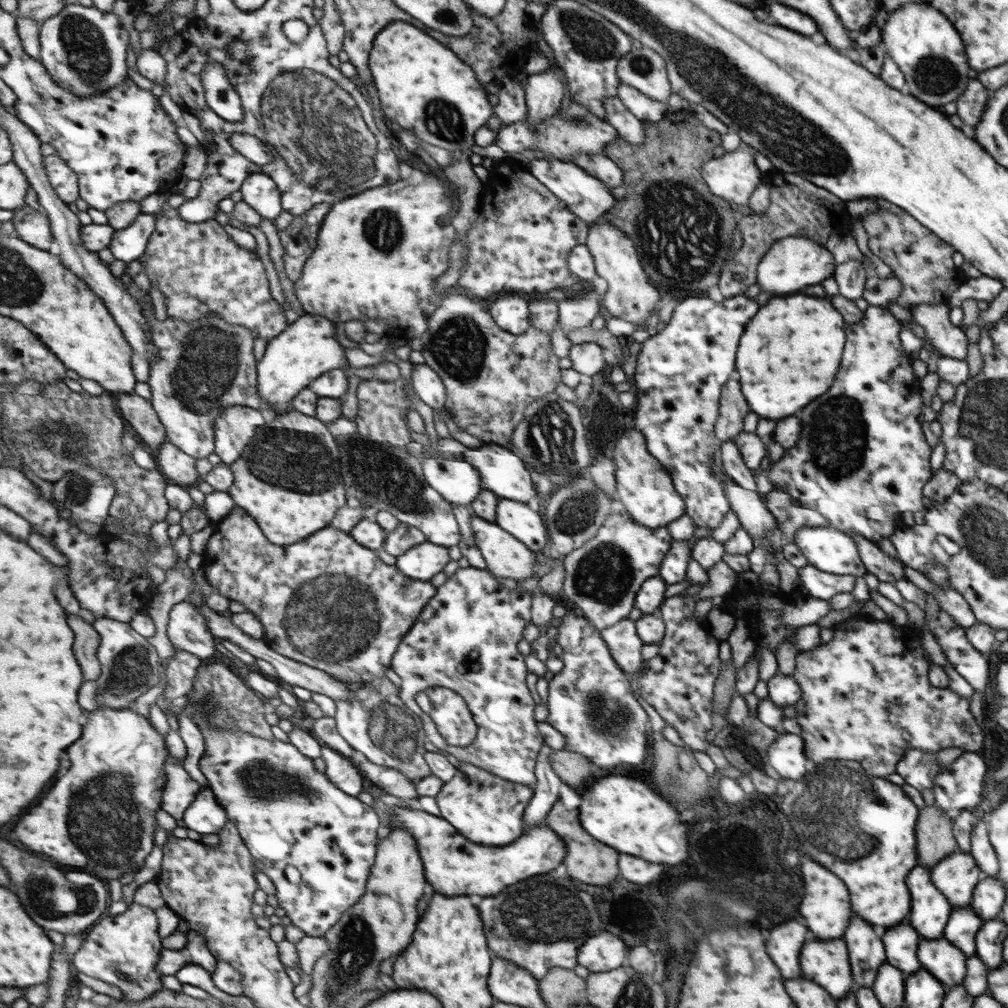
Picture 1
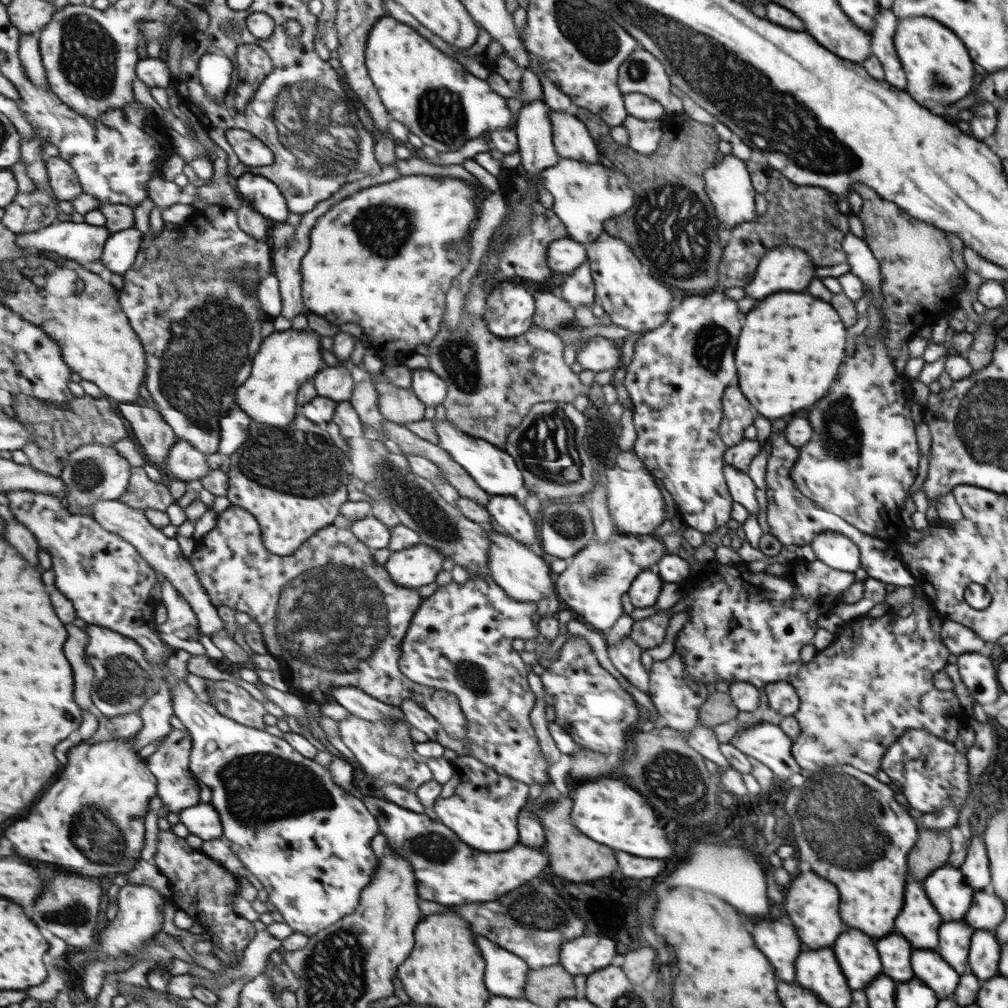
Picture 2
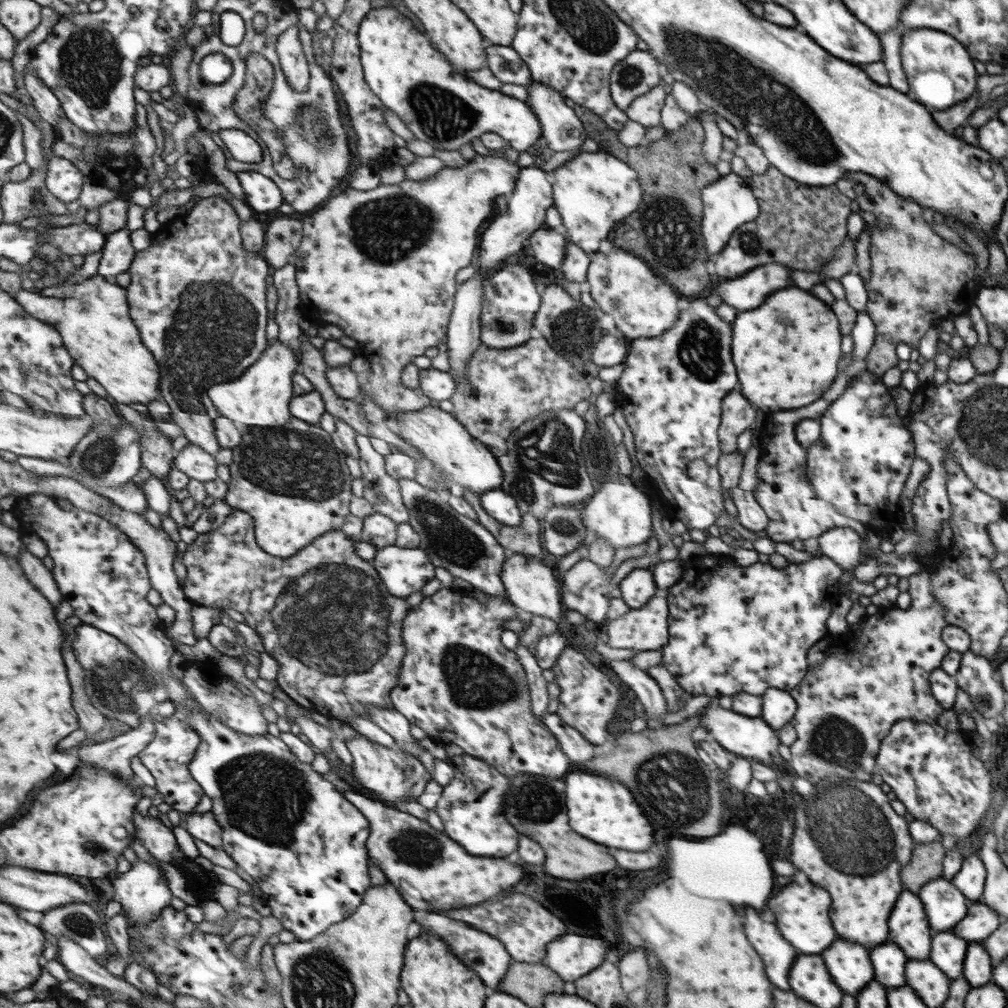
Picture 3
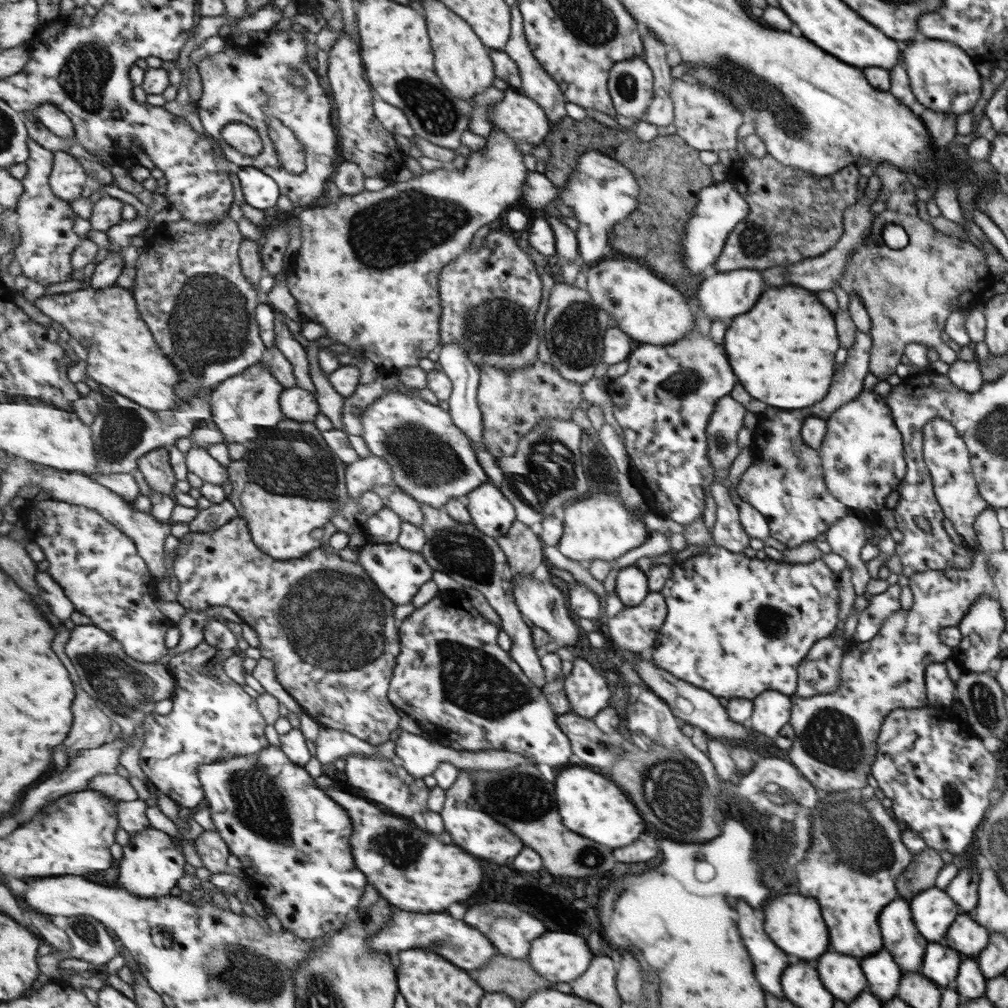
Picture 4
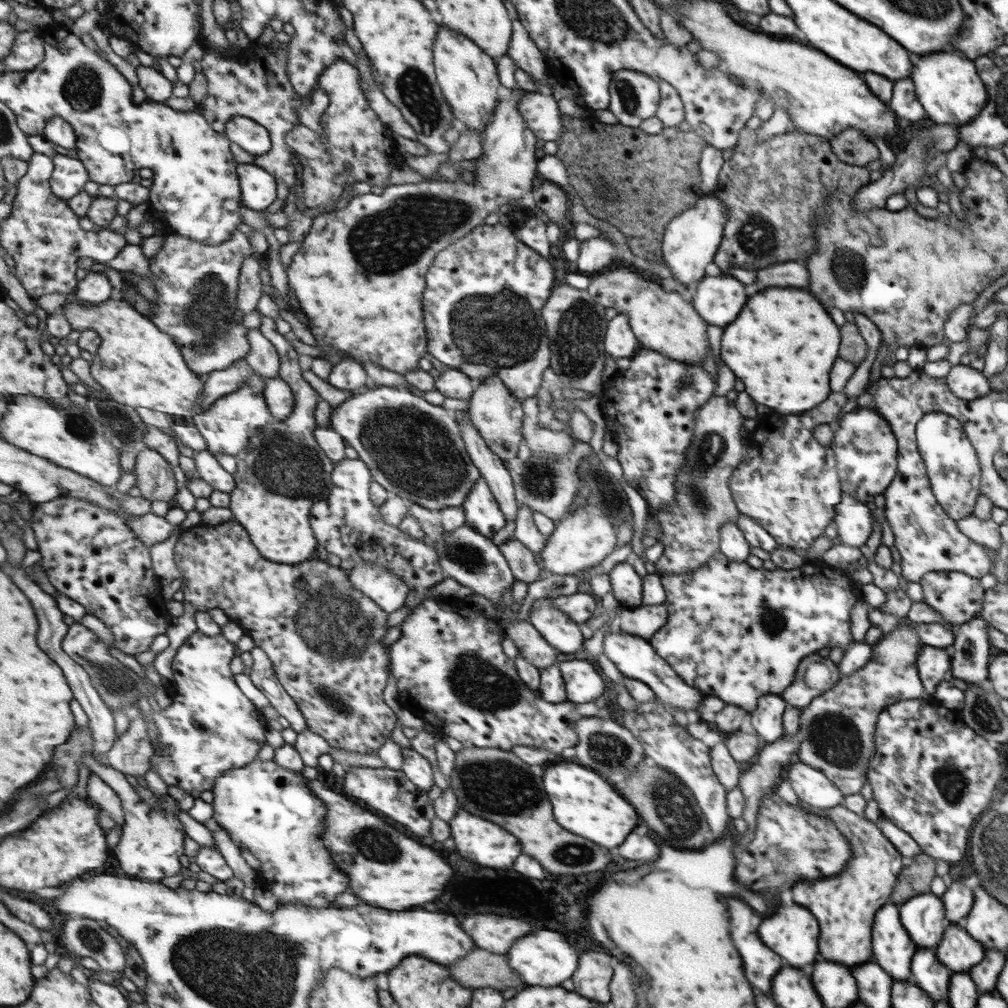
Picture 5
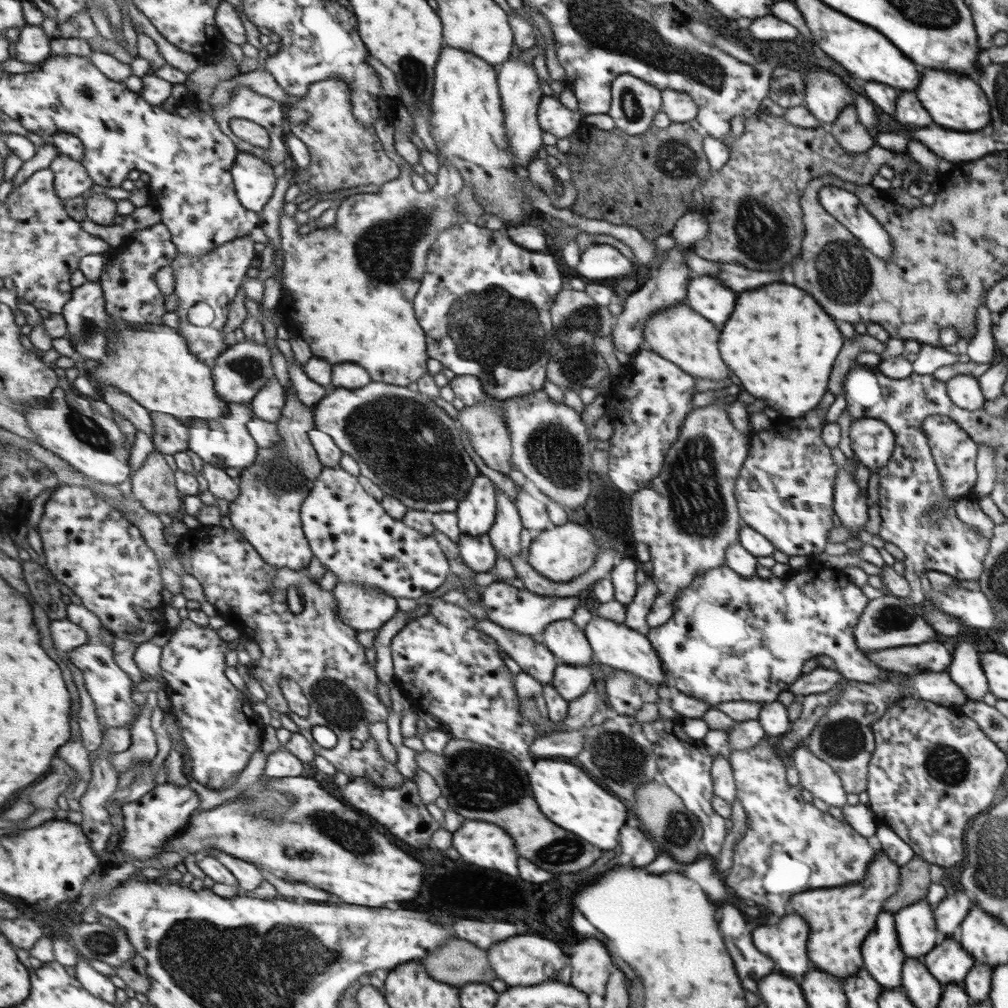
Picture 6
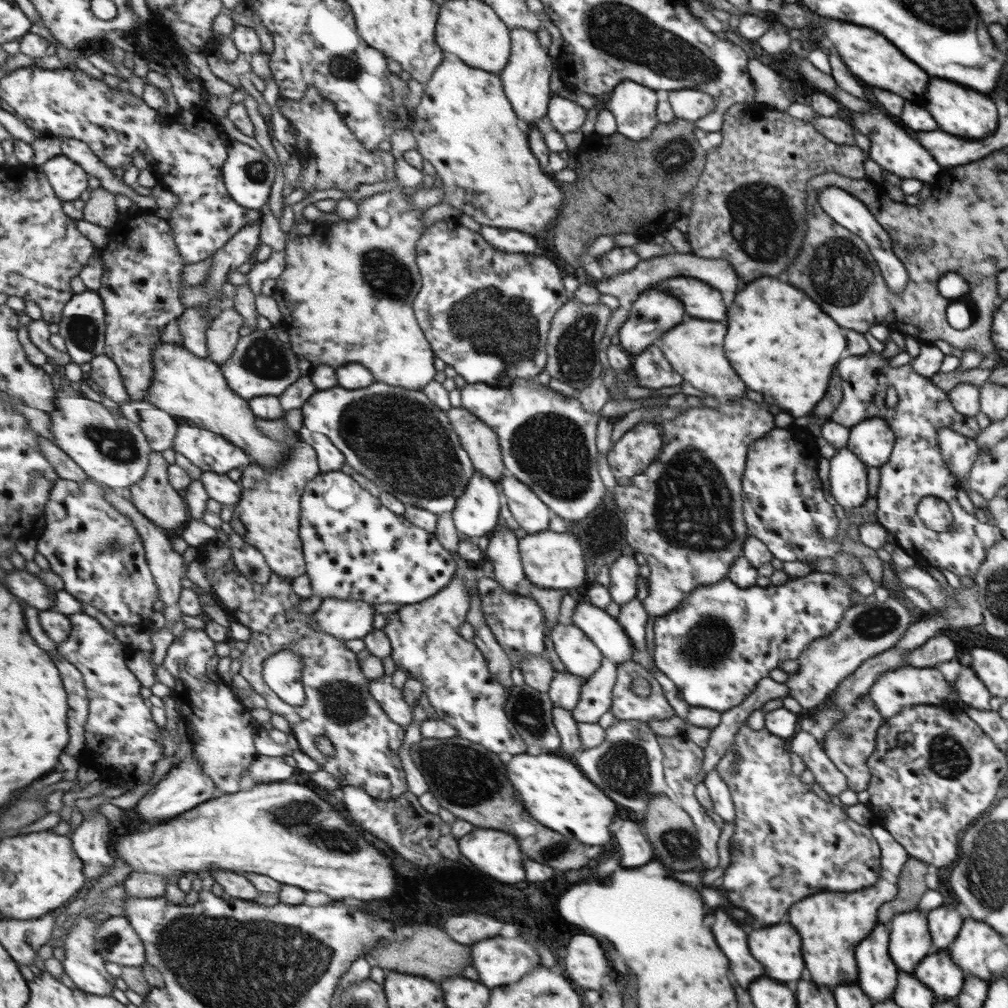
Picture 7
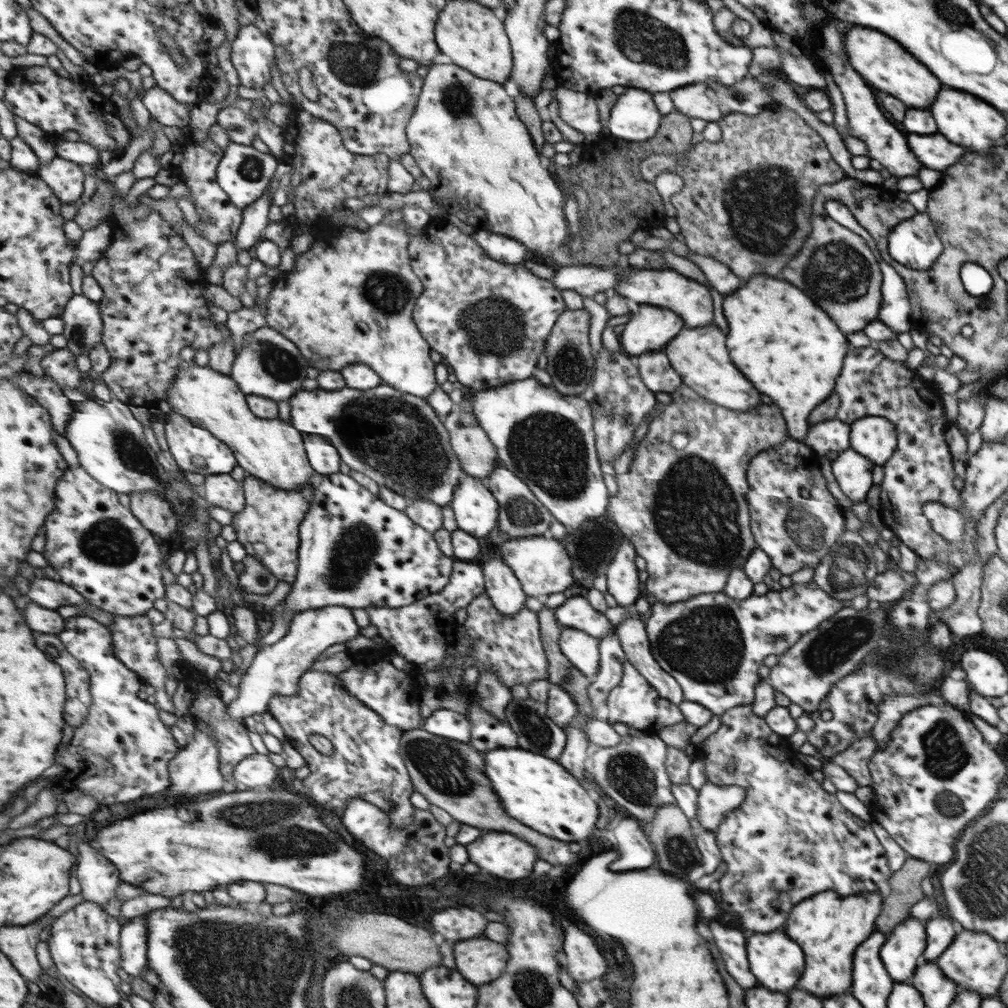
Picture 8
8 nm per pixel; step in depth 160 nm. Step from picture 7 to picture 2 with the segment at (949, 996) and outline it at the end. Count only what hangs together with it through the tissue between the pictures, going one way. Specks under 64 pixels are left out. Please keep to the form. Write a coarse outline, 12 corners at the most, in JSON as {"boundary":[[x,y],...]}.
{"boundary":[[989,889],[976,890],[965,916],[973,930],[993,931],[1004,904]]}

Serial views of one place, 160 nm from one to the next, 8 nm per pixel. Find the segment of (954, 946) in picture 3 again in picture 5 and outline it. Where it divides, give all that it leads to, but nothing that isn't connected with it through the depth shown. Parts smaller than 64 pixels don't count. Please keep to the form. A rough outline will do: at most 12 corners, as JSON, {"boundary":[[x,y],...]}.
{"boundary":[[917,948],[907,980],[947,1000],[951,972],[934,949]]}

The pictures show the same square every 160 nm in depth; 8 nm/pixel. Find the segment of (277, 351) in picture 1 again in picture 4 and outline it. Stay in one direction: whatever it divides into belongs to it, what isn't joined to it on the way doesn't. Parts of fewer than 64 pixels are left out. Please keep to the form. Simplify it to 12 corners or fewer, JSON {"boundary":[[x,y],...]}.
{"boundary":[[265,363],[217,385],[210,420],[227,444],[285,420]]}

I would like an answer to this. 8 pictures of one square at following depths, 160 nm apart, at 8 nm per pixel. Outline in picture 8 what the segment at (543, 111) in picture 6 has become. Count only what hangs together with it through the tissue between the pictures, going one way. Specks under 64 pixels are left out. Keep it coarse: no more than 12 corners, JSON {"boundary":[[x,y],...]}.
{"boundary":[[557,85],[560,117],[584,134],[598,139],[601,124],[590,93]]}

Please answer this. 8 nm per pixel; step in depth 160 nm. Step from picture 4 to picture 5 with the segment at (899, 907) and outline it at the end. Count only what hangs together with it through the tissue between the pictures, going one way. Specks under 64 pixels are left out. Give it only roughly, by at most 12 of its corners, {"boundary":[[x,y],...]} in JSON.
{"boundary":[[892,902],[875,912],[872,958],[892,979],[911,974],[917,946]]}

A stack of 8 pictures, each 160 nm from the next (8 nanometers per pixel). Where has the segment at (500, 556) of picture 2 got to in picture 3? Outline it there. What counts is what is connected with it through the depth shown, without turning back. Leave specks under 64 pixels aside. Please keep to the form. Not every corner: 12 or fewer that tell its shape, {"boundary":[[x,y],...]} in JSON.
{"boundary":[[509,552],[504,583],[515,607],[561,622],[557,582],[541,558]]}

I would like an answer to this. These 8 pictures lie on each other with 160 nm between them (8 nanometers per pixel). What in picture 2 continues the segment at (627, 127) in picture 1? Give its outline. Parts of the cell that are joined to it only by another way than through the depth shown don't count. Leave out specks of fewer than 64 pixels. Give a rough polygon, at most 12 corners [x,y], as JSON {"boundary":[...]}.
{"boundary":[[628,116],[626,145],[649,155],[662,138],[659,121]]}

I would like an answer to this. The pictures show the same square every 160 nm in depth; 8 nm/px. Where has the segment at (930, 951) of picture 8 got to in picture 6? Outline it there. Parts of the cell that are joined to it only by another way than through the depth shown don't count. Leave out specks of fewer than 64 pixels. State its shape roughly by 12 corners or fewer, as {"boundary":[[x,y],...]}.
{"boundary":[[963,891],[938,902],[936,929],[943,939],[956,937],[973,903]]}

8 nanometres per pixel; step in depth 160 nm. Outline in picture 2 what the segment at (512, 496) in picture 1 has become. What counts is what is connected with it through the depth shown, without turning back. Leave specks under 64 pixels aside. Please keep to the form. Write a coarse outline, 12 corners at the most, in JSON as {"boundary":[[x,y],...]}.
{"boundary":[[433,421],[439,446],[485,492],[517,494],[524,472],[505,449]]}

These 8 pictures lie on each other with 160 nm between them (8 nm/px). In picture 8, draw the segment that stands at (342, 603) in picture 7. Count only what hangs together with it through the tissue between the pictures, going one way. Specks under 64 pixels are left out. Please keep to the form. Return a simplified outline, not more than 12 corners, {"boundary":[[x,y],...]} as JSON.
{"boundary":[[353,610],[294,615],[273,645],[255,613],[258,650],[228,704],[241,721],[295,696],[302,676],[333,646],[361,632]]}

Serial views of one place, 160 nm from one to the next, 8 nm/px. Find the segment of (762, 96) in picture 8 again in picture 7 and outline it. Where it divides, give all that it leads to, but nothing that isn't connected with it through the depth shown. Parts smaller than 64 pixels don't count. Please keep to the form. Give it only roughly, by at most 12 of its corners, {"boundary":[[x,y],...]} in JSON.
{"boundary":[[700,90],[666,91],[674,117],[695,123],[714,109]]}

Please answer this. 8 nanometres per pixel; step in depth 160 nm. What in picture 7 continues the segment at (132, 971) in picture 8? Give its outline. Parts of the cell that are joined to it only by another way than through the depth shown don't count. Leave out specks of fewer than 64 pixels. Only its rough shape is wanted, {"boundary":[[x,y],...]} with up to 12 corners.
{"boundary":[[107,919],[96,932],[109,962],[143,966],[144,943],[130,920]]}

